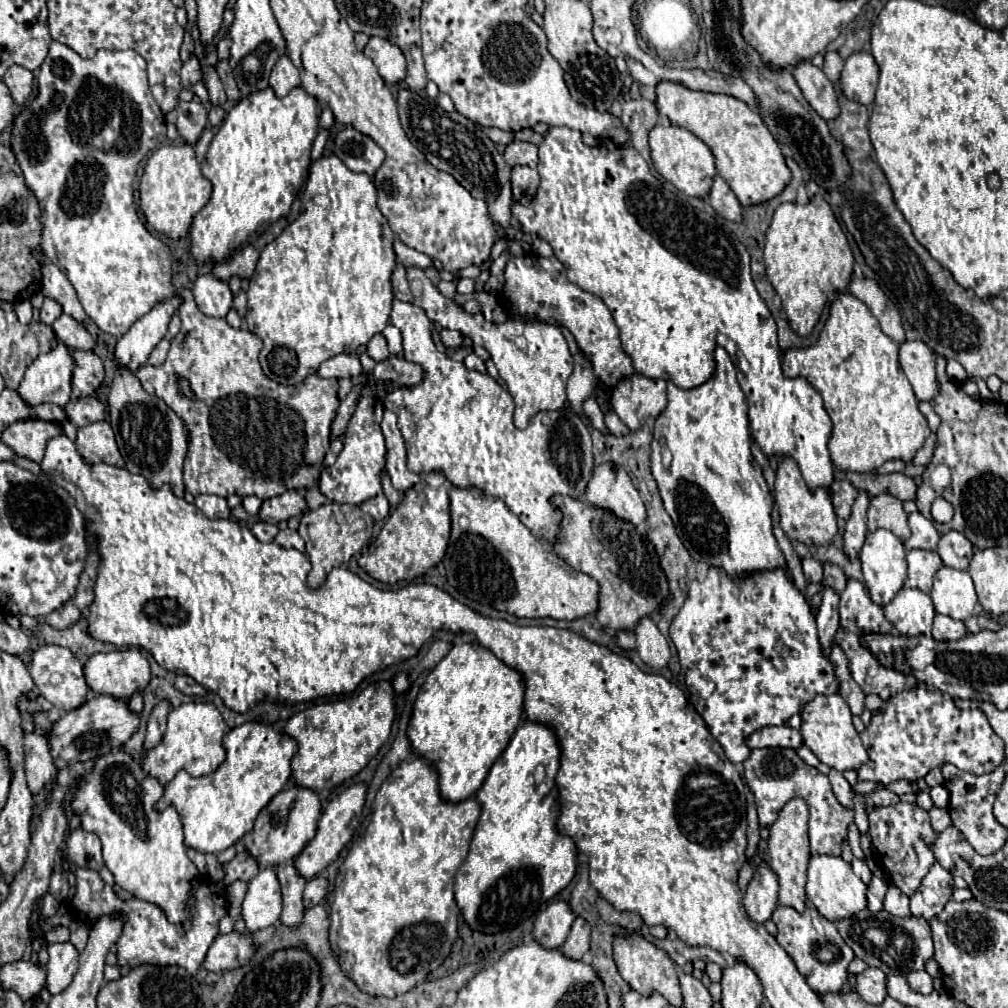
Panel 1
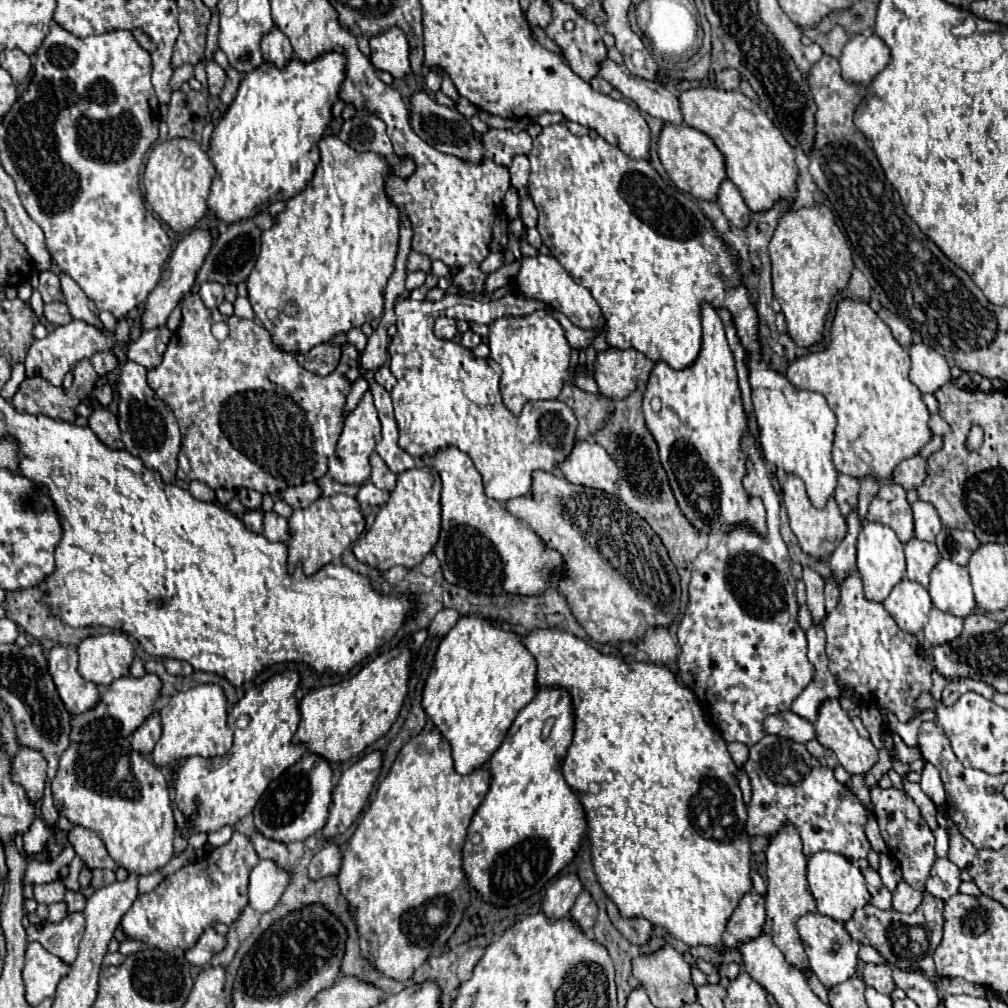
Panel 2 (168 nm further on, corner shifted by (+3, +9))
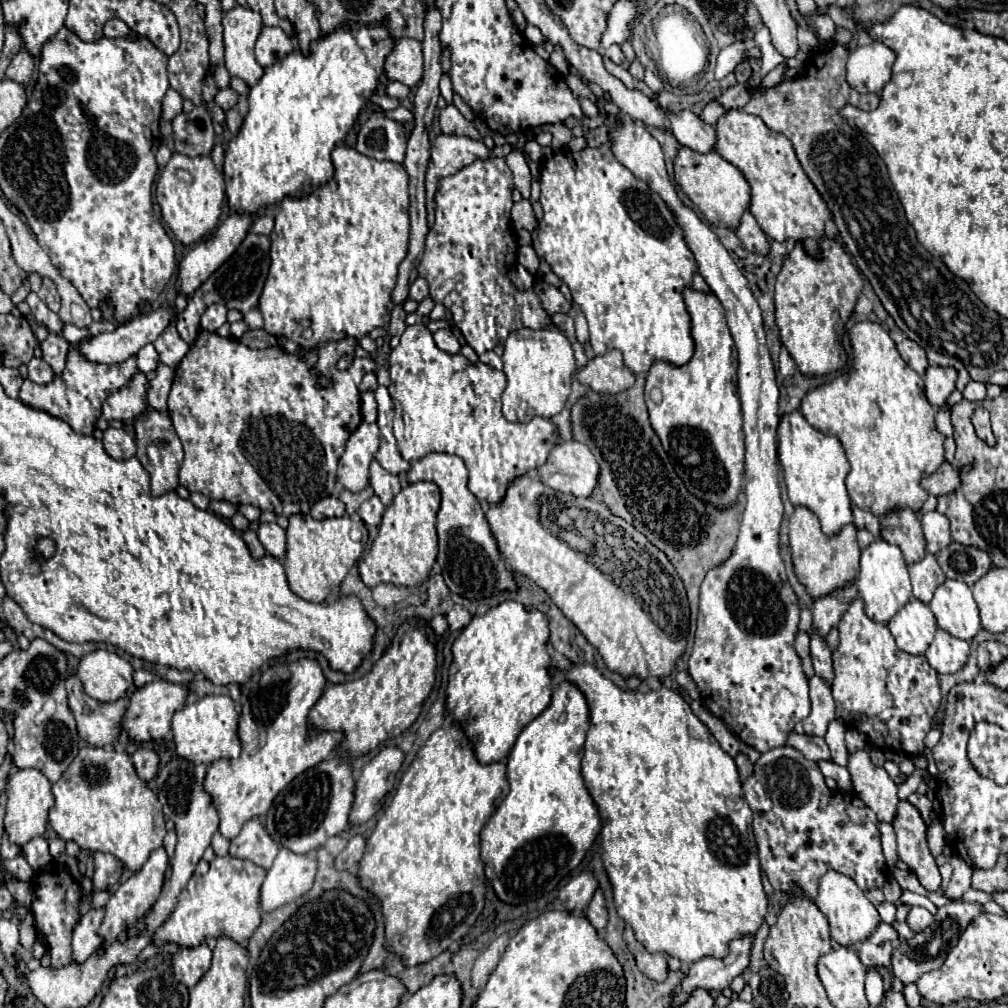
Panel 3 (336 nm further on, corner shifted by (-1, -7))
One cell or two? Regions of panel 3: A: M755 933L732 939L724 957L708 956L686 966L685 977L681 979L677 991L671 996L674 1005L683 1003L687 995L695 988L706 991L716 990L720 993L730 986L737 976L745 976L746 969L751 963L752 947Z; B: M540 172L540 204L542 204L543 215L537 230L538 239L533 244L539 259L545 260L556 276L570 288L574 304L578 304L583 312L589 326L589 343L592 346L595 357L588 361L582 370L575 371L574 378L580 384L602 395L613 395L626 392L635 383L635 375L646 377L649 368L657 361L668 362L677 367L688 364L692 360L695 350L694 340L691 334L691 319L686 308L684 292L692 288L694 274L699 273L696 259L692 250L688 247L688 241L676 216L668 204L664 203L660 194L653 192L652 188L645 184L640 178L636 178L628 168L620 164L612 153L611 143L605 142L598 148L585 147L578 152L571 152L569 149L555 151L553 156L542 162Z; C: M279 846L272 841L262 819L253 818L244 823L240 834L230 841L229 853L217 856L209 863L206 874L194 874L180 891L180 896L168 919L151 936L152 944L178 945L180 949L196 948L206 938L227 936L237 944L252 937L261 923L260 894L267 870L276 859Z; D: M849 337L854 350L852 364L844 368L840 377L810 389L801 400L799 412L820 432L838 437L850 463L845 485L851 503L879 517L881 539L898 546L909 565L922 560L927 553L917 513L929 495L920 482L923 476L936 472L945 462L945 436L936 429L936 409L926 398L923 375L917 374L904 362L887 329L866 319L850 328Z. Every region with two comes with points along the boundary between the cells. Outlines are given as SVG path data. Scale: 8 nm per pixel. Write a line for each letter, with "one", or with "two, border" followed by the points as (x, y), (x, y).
A: one
B: two, border (596, 356), (611, 349), (617, 349), (621, 353), (625, 365), (634, 375)
C: two, border (229, 852), (235, 857), (249, 859), (266, 870)
D: two, border (916, 513), (910, 507), (895, 506), (879, 517)

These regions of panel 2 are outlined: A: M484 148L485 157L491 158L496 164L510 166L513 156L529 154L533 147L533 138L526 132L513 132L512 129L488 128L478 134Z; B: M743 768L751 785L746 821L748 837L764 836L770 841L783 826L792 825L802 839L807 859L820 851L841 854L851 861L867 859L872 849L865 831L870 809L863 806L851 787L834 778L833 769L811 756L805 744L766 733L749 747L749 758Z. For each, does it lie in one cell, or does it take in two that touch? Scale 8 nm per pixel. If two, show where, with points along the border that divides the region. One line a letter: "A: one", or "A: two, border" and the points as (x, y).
A: one
B: one

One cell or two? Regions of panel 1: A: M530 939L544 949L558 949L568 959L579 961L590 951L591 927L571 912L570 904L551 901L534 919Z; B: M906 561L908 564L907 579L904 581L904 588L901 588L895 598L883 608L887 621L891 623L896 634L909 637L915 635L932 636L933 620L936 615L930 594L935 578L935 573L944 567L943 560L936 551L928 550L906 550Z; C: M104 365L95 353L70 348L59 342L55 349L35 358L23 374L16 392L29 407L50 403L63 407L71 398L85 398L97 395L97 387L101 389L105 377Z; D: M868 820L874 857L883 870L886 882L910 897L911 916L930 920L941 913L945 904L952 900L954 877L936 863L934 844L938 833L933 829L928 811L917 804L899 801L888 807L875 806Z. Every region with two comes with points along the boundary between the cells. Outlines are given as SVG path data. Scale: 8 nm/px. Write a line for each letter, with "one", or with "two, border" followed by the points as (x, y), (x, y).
A: two, border (576, 917), (568, 932), (561, 947)
B: two, border (904, 588), (916, 587), (929, 594)
C: two, border (70, 348), (69, 352), (73, 361), (70, 381), (72, 397)
D: two, border (935, 861), (922, 877), (910, 898)

